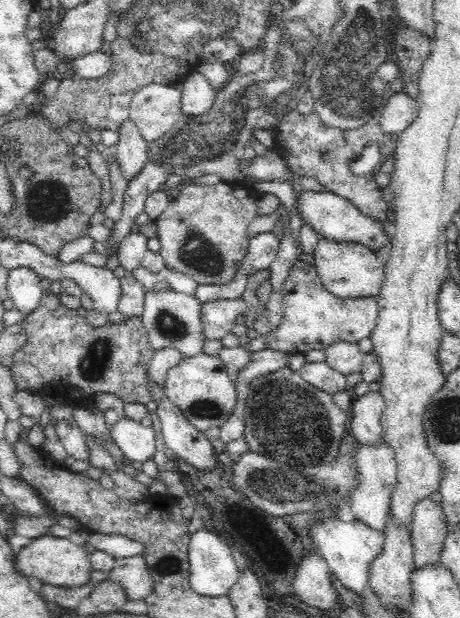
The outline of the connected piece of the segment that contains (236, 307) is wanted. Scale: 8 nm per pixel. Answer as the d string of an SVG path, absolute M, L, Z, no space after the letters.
M221 299L201 303L201 324L205 340L221 340L232 332L236 318L246 314L247 304L242 299Z

